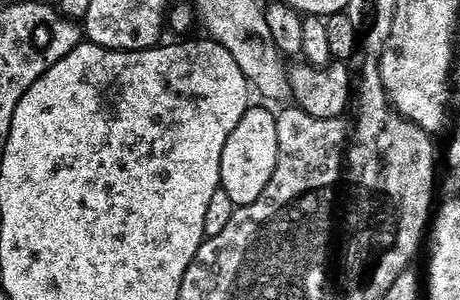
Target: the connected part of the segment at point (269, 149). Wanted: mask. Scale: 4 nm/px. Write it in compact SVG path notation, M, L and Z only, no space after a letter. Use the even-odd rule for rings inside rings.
M257 106L246 108L244 118L236 122L232 134L228 134L228 142L224 142L224 154L220 154L218 183L235 206L256 202L256 198L260 198L264 186L268 186L268 178L272 178L272 170L276 170L277 153L275 113Z

